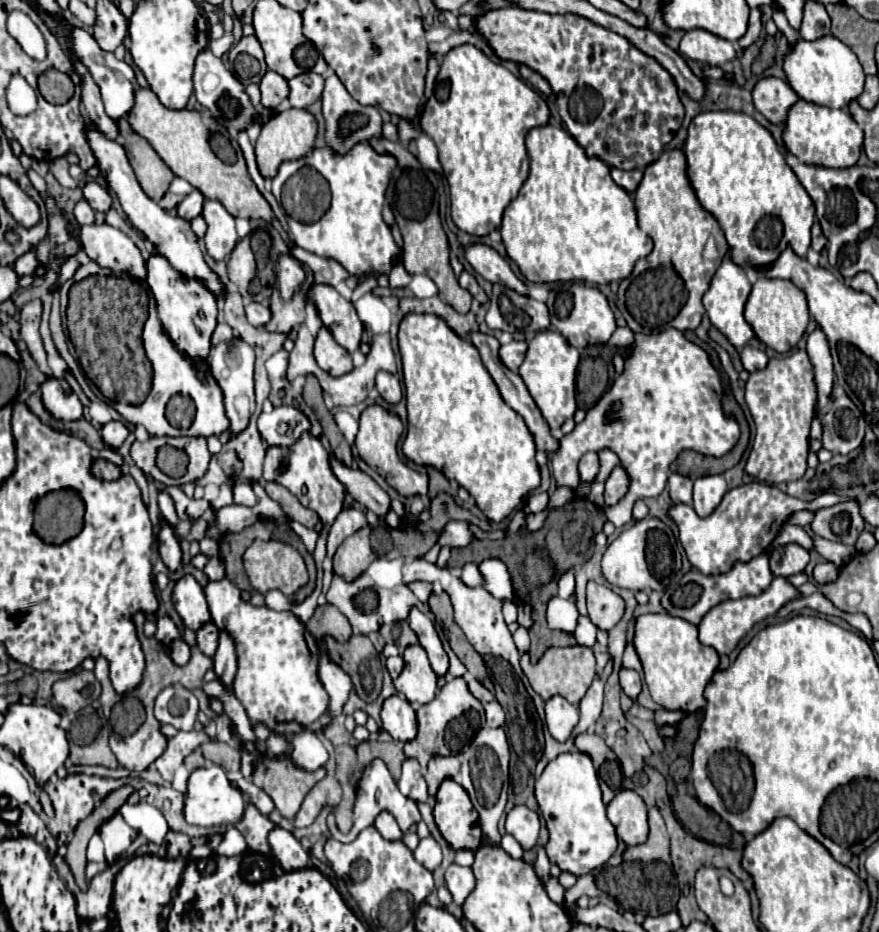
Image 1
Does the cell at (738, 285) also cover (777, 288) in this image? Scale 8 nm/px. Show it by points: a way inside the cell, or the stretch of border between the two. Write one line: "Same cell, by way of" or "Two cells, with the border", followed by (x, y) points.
Two cells, with the border (753, 281), (752, 290), (746, 301), (743, 314), (745, 320), (754, 330), (754, 336)

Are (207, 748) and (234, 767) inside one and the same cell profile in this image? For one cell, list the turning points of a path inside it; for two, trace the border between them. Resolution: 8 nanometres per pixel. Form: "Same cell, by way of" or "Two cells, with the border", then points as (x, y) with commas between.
Same cell, by way of (221, 753)

